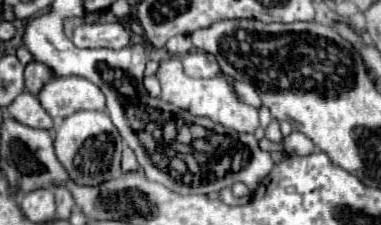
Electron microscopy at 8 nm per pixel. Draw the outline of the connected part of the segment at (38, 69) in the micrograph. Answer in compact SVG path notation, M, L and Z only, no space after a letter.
M31 61L31 63L25 65L25 87L27 87L29 93L39 95L43 85L51 79L53 79L53 73L47 65L37 63L37 61Z

